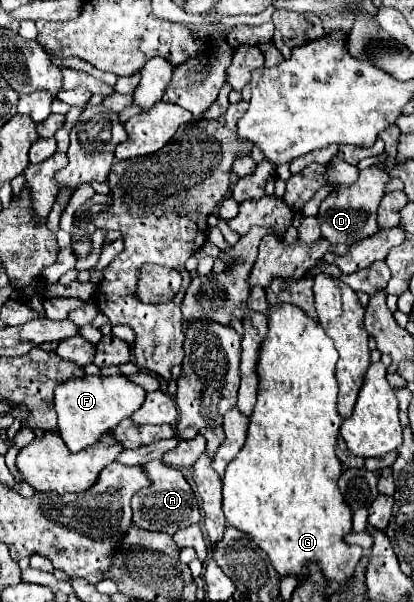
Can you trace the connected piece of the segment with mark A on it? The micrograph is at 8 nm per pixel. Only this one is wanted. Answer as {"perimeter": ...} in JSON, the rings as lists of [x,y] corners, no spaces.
{"perimeter":[[[151,461],[143,465],[151,485],[145,487],[143,491],[137,491],[131,499],[131,509],[133,509],[133,523],[139,529],[145,531],[163,531],[167,535],[173,535],[179,529],[185,529],[189,525],[195,525],[201,521],[199,515],[199,505],[193,495],[191,485],[185,481],[183,473],[179,469],[173,469],[165,465],[163,461]]]}

